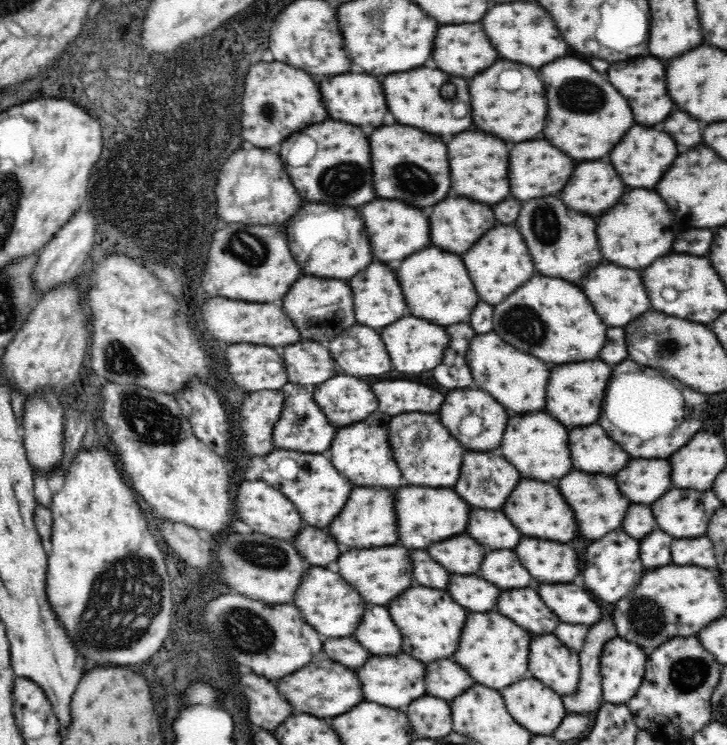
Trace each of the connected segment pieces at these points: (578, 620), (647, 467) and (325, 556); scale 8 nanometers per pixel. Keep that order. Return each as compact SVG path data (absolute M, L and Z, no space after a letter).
M542 584L538 588L546 606L562 620L570 624L596 624L602 620L600 604L582 588L574 584Z
M630 460L624 470L616 474L622 494L636 504L652 504L672 486L670 464L666 460Z
M302 528L294 540L294 548L312 564L312 566L326 566L334 562L340 554L338 544L328 536L328 532L320 528Z

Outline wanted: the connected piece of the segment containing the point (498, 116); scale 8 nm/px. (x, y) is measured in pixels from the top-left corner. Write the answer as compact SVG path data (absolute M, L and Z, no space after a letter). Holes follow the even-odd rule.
M500 60L494 66L486 68L482 74L476 74L470 80L470 98L472 98L472 120L478 130L484 130L496 138L502 138L506 142L524 142L534 140L546 122L548 104L546 104L546 90L542 86L542 80L530 66L506 62ZM502 70L520 70L524 76L524 84L516 92L506 92L498 86L498 76Z

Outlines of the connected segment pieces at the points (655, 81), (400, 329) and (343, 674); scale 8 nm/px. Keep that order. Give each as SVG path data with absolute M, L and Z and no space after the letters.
M632 58L624 62L614 62L606 71L608 82L630 102L634 120L642 126L654 126L662 122L672 112L672 100L666 90L666 70L656 58Z
M400 318L398 322L394 322L392 326L386 326L380 330L382 340L386 344L386 350L390 354L392 366L398 372L406 372L406 374L420 374L426 370L432 370L434 366L438 366L442 362L444 350L448 346L448 335L446 335L445 327L430 324L422 318Z
M332 660L310 662L310 666L304 666L302 670L296 670L294 674L278 680L278 690L282 690L282 696L292 706L296 706L296 714L306 712L306 714L314 714L316 718L344 714L362 702L362 690L356 672Z

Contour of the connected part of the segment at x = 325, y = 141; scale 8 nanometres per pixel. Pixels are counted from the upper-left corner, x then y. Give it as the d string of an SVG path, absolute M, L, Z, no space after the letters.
M330 120L324 124L308 126L302 134L310 136L318 150L306 166L296 166L288 172L292 178L290 182L296 186L301 200L355 208L374 200L370 146L368 136L360 128Z

